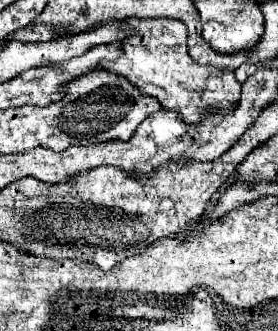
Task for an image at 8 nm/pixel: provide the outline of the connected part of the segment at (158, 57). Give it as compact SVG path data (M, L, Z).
M128 17L124 19L124 23L132 29L132 35L120 41L120 47L124 51L124 55L116 61L102 61L96 69L104 69L110 73L118 73L122 77L126 77L132 85L136 85L142 93L152 95L160 101L160 105L168 111L176 111L182 115L182 119L190 125L196 125L200 121L200 117L204 113L210 111L220 111L220 113L230 113L236 109L238 105L238 97L240 97L240 83L236 81L232 71L220 71L214 67L202 67L196 65L192 61L192 57L188 55L188 47L186 47L186 27L182 25L182 21L174 21L174 19L138 19L138 17Z

